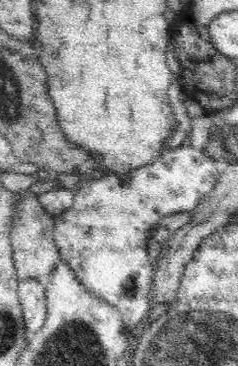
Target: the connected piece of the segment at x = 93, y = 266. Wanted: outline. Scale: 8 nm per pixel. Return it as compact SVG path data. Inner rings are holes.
M181 145L175 149L165 148L158 157L158 160L153 164L142 166L137 170L134 170L130 175L126 177L120 177L120 175L108 175L93 179L79 182L78 185L80 189L75 192L75 197L73 200L72 208L66 210L66 212L61 212L53 217L56 226L54 226L54 241L56 242L56 248L60 251L63 261L75 272L76 278L80 281L80 284L85 288L85 290L90 293L95 298L99 298L108 302L113 307L116 307L120 314L122 315L122 320L127 332L131 331L136 333L136 324L144 320L149 314L149 309L152 305L152 290L153 290L153 274L155 272L154 265L149 261L149 256L147 253L148 240L147 233L151 229L158 225L158 222L164 216L169 214L179 213L179 212L191 212L200 204L200 201L212 192L214 186L216 186L217 180L219 179L219 174L216 169L216 164L214 160L204 154L204 150L194 148L192 146Z

